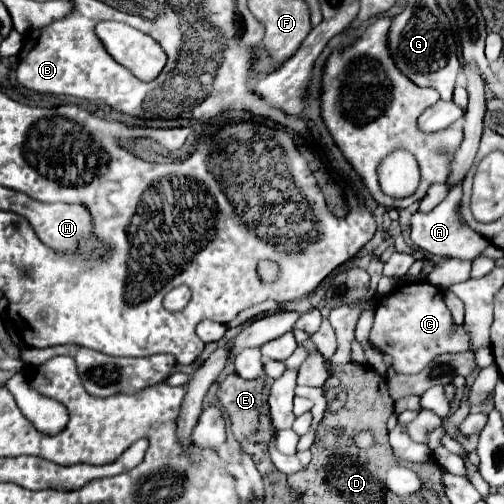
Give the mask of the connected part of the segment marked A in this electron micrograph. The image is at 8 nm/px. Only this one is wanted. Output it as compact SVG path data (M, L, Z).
M453 186L447 194L447 198L435 206L427 214L413 214L411 220L411 240L425 252L441 257L459 259L475 259L490 245L490 242L475 230L471 230L467 224L459 220L459 200L461 200L461 186Z

